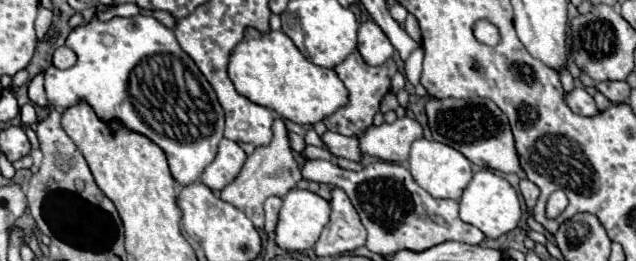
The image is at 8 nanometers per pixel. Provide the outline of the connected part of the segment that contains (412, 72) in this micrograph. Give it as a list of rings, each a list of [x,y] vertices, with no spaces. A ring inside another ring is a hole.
[[[418,48],[418,50],[414,50],[414,52],[410,54],[410,58],[406,60],[406,80],[408,80],[410,84],[414,84],[414,86],[416,86],[418,80],[420,80],[422,58],[424,58],[424,50]]]

